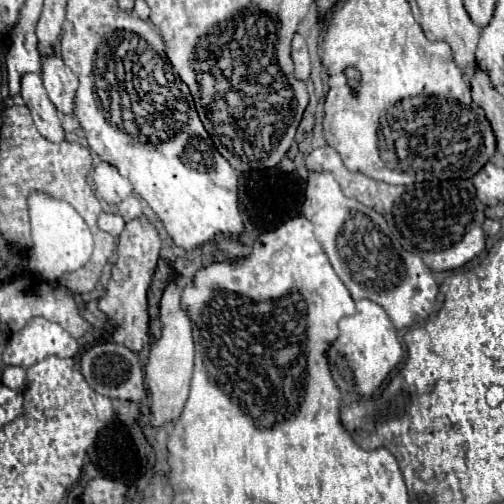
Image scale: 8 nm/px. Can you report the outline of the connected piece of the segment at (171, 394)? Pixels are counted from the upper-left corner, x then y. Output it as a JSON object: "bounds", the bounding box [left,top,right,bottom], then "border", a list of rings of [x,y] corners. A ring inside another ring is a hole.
{"bounds":[145,281,194,425],"border":[[[170,281],[160,299],[160,323],[162,335],[150,347],[148,365],[145,366],[145,383],[152,395],[152,425],[164,425],[180,417],[184,403],[188,399],[192,367],[194,367],[194,339],[192,339],[192,321],[188,319],[188,311],[184,311],[180,303],[184,287],[178,281]]]}

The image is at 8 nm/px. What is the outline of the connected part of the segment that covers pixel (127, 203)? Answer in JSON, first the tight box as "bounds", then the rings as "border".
{"bounds":[118,195,144,221],"border":[[[132,195],[128,199],[124,199],[120,205],[118,205],[118,213],[124,221],[132,221],[132,219],[138,219],[140,215],[144,215],[144,203],[140,197]]]}

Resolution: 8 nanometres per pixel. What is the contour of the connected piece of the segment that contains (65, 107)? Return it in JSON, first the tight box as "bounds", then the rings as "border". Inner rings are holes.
{"bounds":[42,55,78,115],"border":[[[58,55],[42,57],[42,81],[54,107],[64,115],[72,115],[78,79]]]}

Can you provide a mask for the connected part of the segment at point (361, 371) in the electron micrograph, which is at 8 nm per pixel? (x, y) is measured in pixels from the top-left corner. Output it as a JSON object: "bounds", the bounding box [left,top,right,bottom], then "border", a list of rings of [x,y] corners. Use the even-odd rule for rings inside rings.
{"bounds":[326,299,402,397],"border":[[[360,299],[356,303],[356,313],[344,317],[338,327],[340,335],[326,351],[334,383],[340,387],[340,391],[354,391],[362,397],[370,397],[388,377],[388,373],[402,361],[402,347],[396,327],[388,319],[386,311],[370,299]]]}

